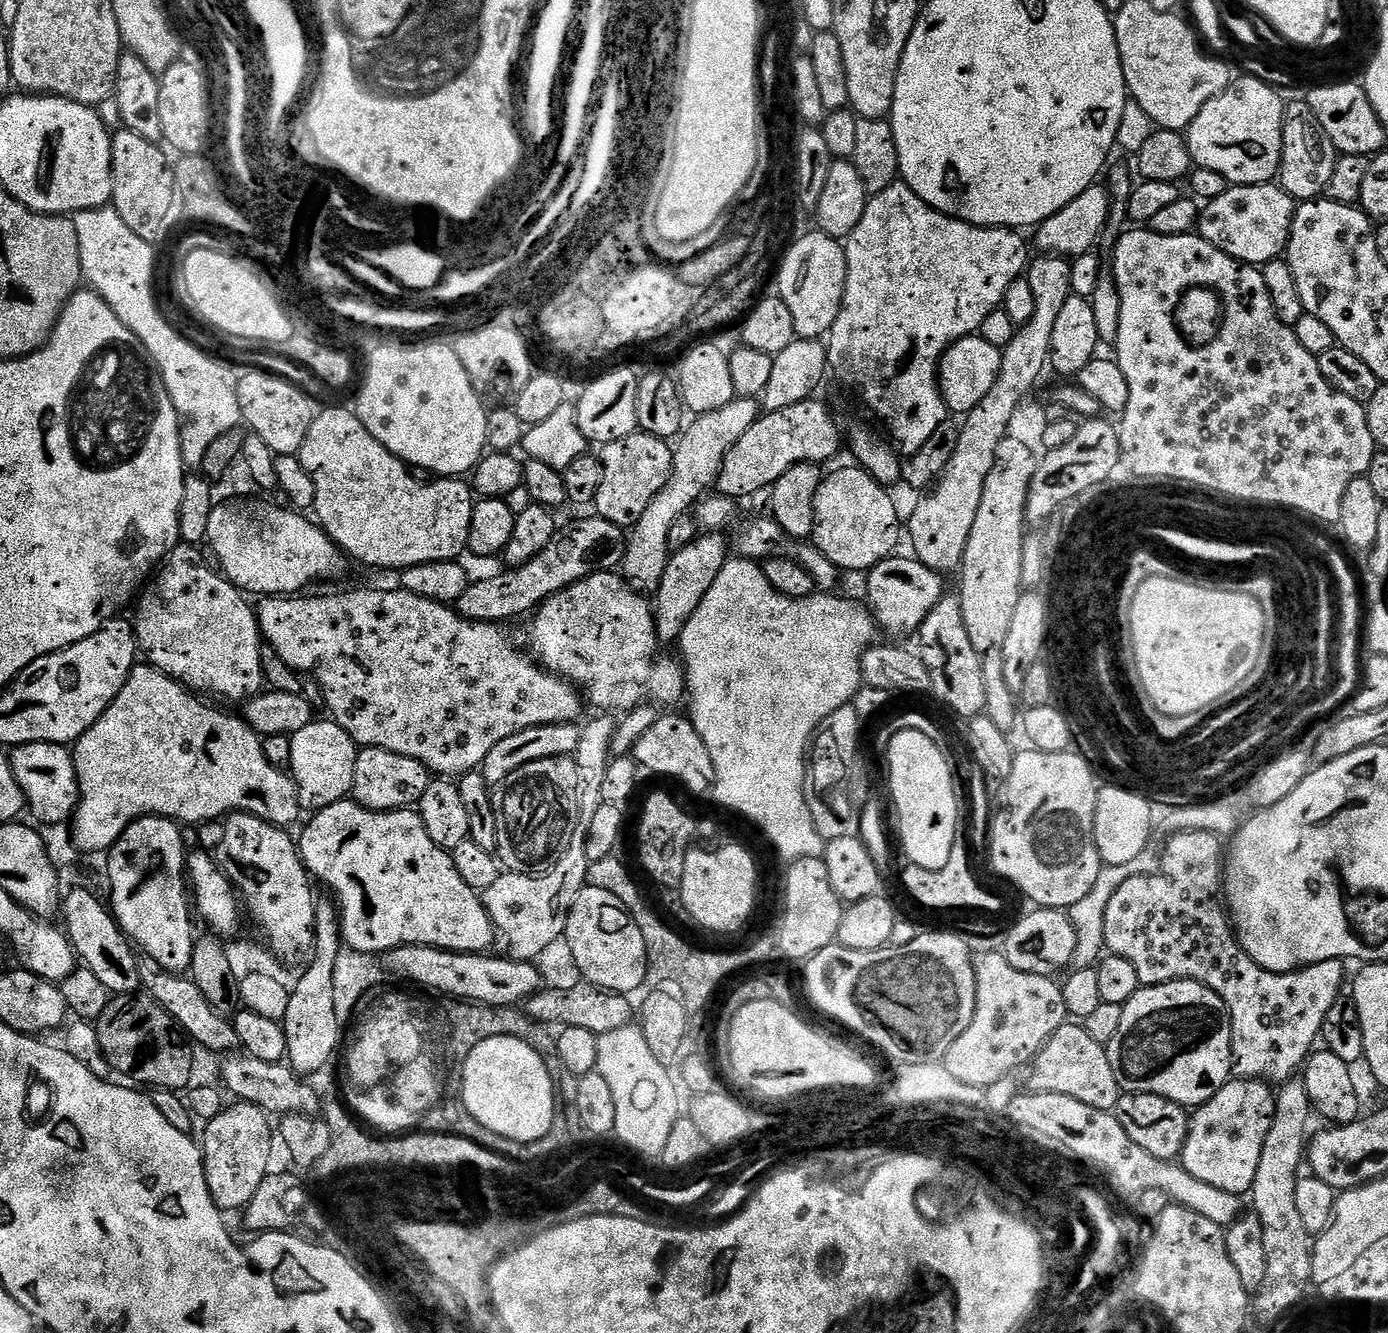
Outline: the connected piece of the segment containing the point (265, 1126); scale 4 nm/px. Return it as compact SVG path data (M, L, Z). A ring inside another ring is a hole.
M239 1101L229 1105L219 1116L207 1121L203 1127L204 1140L200 1142L203 1154L203 1173L207 1189L221 1213L241 1211L252 1200L267 1175L266 1165L274 1133L271 1120L263 1108Z

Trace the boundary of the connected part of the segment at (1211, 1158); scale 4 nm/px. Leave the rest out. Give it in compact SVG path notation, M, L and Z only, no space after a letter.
M1229 1079L1228 1084L1222 1086L1218 1094L1214 1094L1214 1098L1210 1098L1191 1113L1188 1137L1182 1153L1185 1170L1210 1186L1218 1186L1218 1190L1230 1190L1230 1194L1235 1196L1243 1197L1251 1193L1258 1162L1261 1161L1262 1146L1266 1143L1266 1134L1269 1133L1271 1120L1274 1118L1276 1095L1263 1080Z

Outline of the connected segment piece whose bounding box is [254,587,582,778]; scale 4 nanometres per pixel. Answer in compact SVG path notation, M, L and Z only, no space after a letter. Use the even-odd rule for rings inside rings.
M356 588L353 592L340 592L337 596L308 596L309 594L297 594L293 597L265 596L254 608L263 643L276 651L277 658L286 667L316 680L325 696L331 719L335 720L338 726L342 726L342 730L346 730L346 734L350 734L350 738L360 748L390 750L394 754L402 754L406 758L422 762L428 767L429 773L437 777L459 778L468 772L477 771L483 765L486 754L490 754L490 750L494 750L498 742L511 738L513 734L530 730L534 726L570 724L579 721L581 693L561 676L553 676L548 669L540 667L527 651L519 652L508 641L507 634L503 632L505 629L501 625L467 620L456 611L455 607L439 604L430 598L418 598L418 594L393 588ZM340 604L353 604L364 612L376 612L376 624L336 624L336 611L339 610Z

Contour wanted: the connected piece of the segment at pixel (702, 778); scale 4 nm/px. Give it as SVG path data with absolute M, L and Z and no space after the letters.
M662 714L658 718L658 722L654 722L654 726L650 726L650 730L646 730L646 734L642 734L642 738L638 738L634 749L634 759L643 771L645 768L646 771L653 772L656 776L669 776L670 779L685 784L692 792L711 793L712 784L716 780L714 778L714 762L710 762L710 750L706 750L706 742L702 742L698 730L694 730L692 721L687 715L668 716L668 714Z

